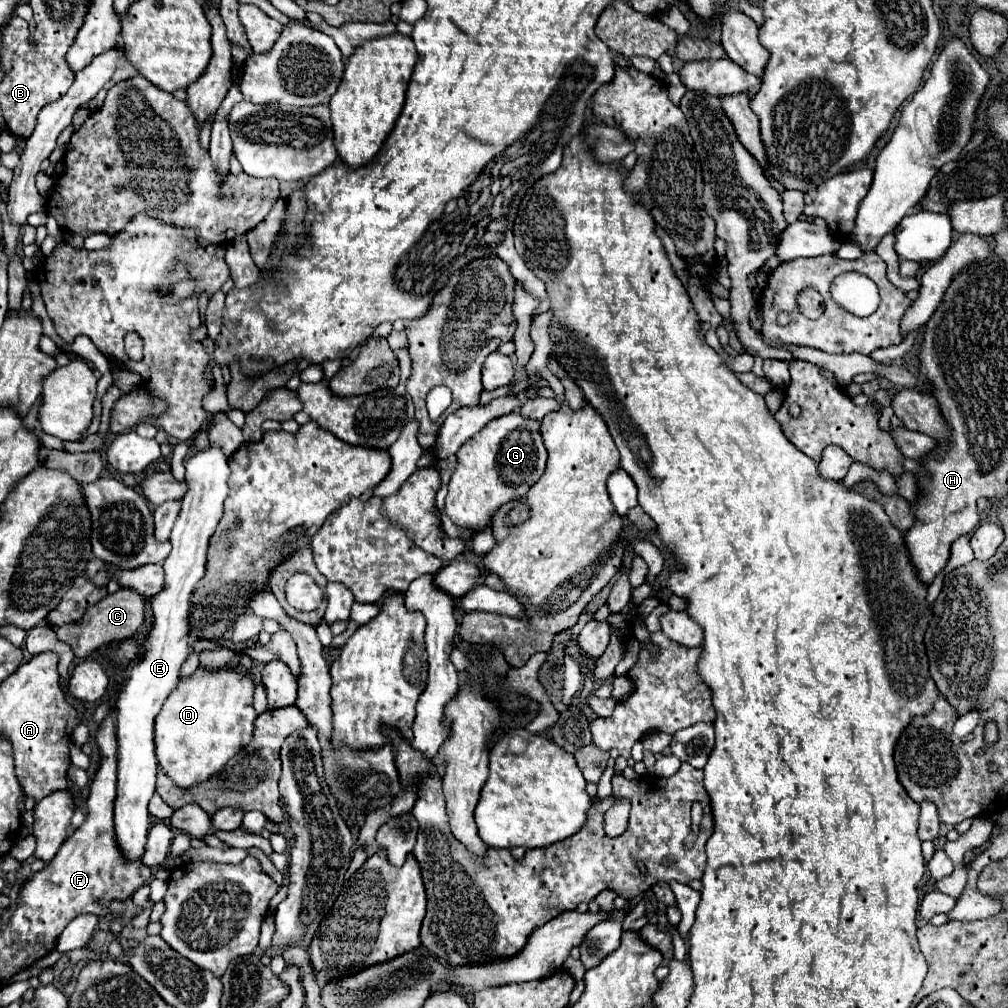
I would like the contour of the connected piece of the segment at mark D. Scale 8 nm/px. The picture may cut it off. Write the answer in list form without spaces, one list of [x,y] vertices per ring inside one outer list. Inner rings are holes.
[[[198,669],[192,677],[180,679],[178,689],[174,689],[170,693],[162,711],[158,713],[156,731],[154,731],[158,765],[178,787],[190,789],[190,787],[206,781],[206,777],[214,777],[218,771],[224,769],[226,761],[230,761],[244,747],[242,715],[258,715],[252,705],[252,695],[254,695],[254,683],[252,683],[250,675],[238,673],[232,669],[220,669],[214,673],[206,673],[206,671]]]

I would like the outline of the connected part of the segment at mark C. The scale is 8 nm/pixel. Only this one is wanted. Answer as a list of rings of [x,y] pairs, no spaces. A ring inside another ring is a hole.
[[[120,589],[114,595],[106,595],[102,601],[92,605],[80,621],[54,627],[54,633],[58,635],[60,641],[70,645],[76,657],[84,659],[104,643],[130,637],[142,625],[142,621],[144,621],[144,597],[138,595],[134,589]]]

